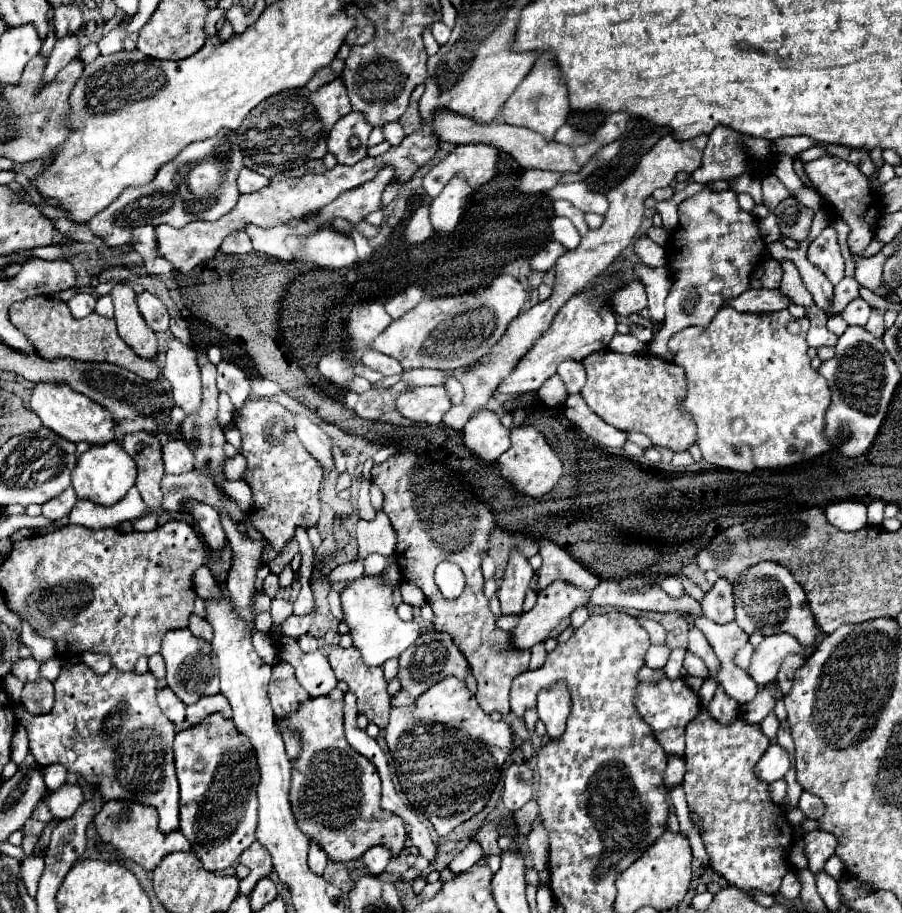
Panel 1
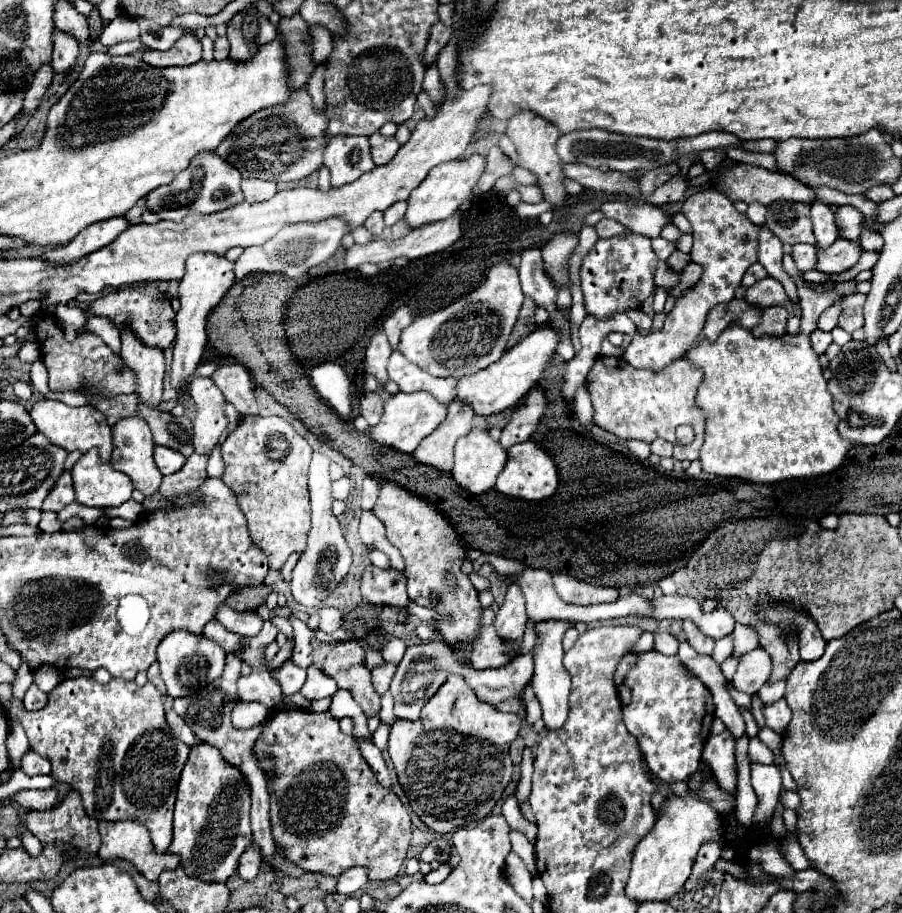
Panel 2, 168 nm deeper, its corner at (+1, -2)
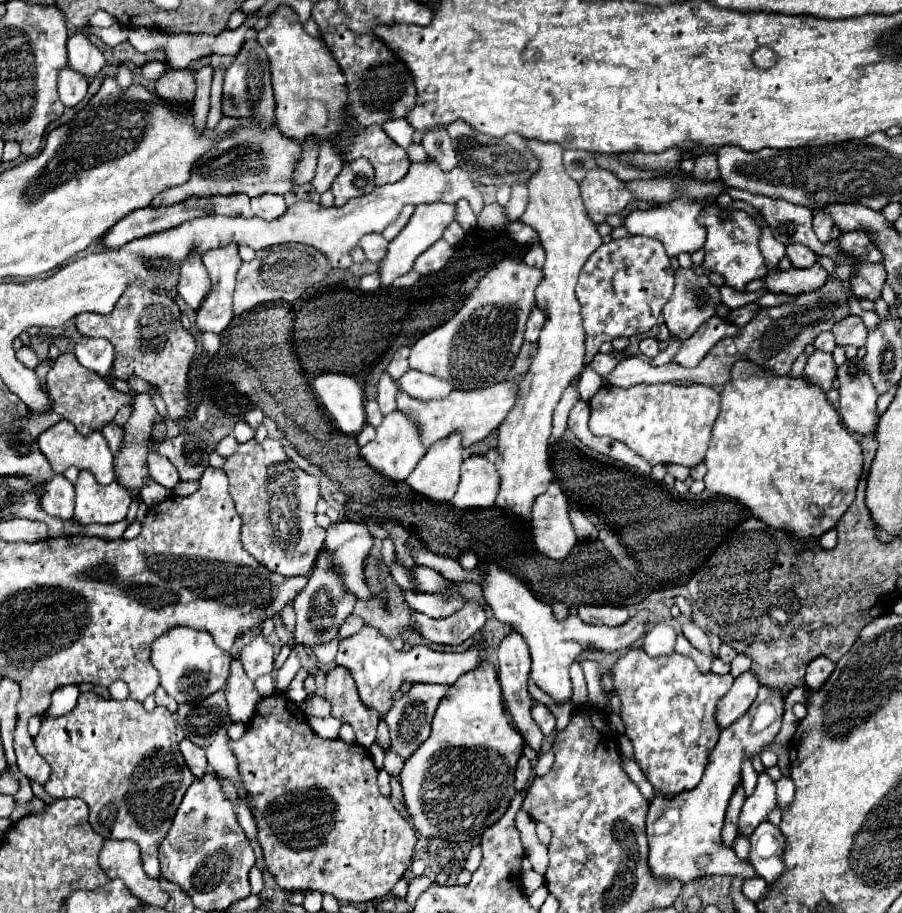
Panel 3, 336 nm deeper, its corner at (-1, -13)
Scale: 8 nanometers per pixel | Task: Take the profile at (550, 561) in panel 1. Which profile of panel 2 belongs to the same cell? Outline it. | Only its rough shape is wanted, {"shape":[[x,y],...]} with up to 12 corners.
{"shape":[[554,573],[558,595],[574,605],[614,603],[620,591]]}

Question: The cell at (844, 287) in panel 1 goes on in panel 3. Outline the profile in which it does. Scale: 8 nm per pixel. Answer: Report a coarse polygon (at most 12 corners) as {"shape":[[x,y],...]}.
{"shape":[[822,332],[814,340],[814,348],[832,352],[836,338],[832,332]]}

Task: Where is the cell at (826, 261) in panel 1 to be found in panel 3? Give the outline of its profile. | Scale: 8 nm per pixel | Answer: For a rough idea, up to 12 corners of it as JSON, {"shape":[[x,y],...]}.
{"shape":[[822,212],[814,216],[820,242],[830,240],[834,222]]}

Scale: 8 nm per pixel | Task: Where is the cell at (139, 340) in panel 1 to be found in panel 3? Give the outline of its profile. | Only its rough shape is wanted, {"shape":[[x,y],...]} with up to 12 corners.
{"shape":[[138,392],[114,456],[116,482],[140,492],[158,410]]}

